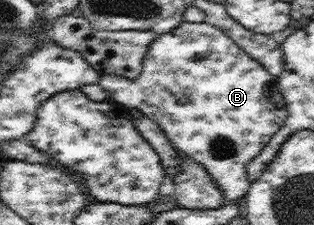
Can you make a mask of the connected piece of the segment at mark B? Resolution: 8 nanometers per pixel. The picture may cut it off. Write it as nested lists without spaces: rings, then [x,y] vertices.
[[[183,20],[169,33],[158,35],[147,49],[141,74],[137,78],[129,80],[119,74],[102,74],[98,82],[116,104],[141,111],[159,125],[164,136],[179,152],[205,166],[210,177],[221,188],[227,203],[243,198],[248,192],[251,182],[247,163],[261,153],[287,120],[287,105],[283,95],[277,94],[273,75],[235,44],[222,29],[207,22]]]

